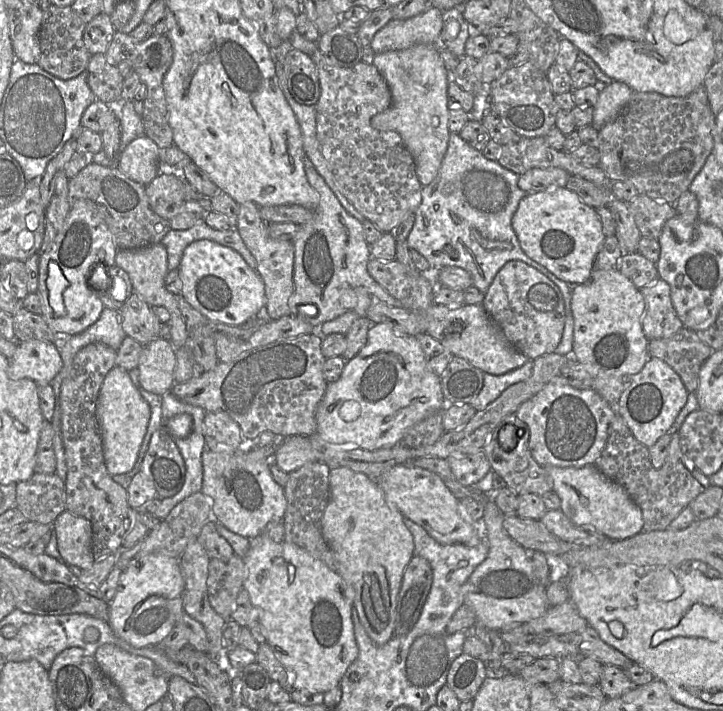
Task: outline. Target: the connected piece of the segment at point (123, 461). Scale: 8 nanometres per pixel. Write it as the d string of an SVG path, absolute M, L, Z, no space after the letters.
M119 366L113 367L103 381L96 408L105 465L111 476L127 474L133 469L147 431L150 416L150 406L134 386L128 371Z

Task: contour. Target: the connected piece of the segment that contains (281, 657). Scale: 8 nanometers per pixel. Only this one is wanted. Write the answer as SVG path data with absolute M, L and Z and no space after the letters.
M263 534L250 540L244 562L247 576L243 588L258 610L258 621L264 630L266 643L290 675L294 690L324 694L339 686L346 670L359 654L351 618L354 589L336 571L305 549L285 541L276 543Z

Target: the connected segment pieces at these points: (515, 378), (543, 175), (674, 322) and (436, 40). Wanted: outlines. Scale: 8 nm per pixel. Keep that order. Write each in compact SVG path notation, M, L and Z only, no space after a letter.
M529 360L522 367L503 375L495 376L484 373L483 387L478 396L470 403L470 405L472 405L477 411L484 410L507 388L530 378L532 372L533 361Z
M558 167L533 168L519 175L518 186L527 194L543 192L553 187L565 187L570 176Z
M661 278L640 289L645 300L642 328L648 340L668 338L682 327L671 299L669 284Z
M432 6L411 18L391 19L373 37L370 47L376 54L402 50L418 44L444 47L440 39L442 12Z

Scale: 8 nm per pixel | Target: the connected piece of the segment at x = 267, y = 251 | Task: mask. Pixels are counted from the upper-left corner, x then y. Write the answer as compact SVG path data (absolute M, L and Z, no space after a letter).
M247 201L239 204L237 230L257 263L257 272L265 284L266 317L277 320L290 314L289 298L294 291L294 244L290 240L273 239L268 234L268 224L260 215L259 207Z

